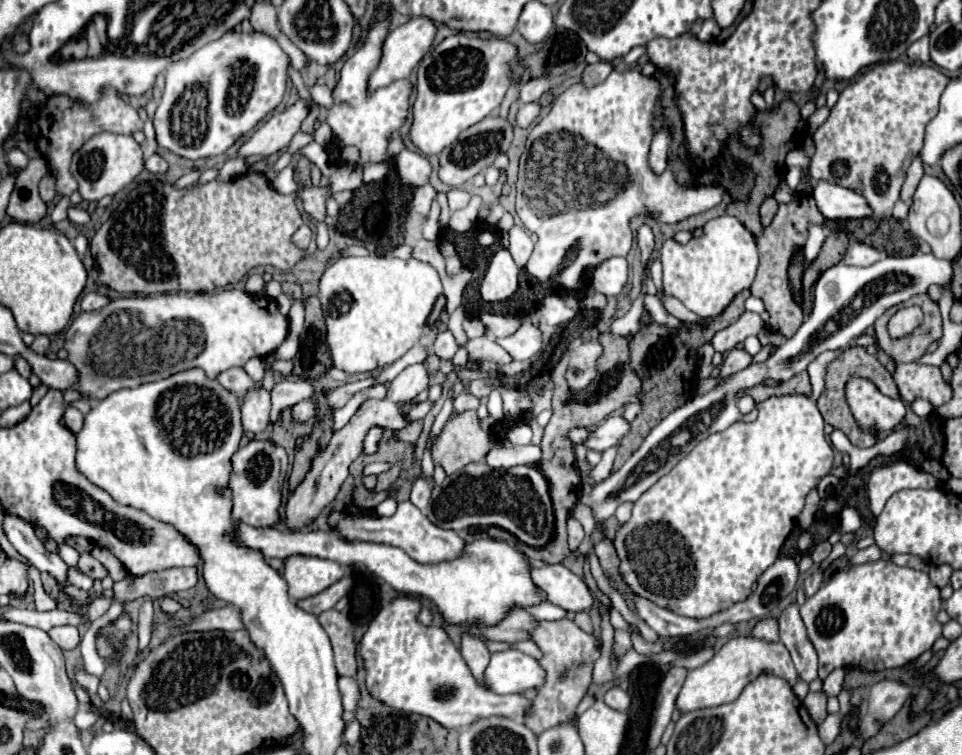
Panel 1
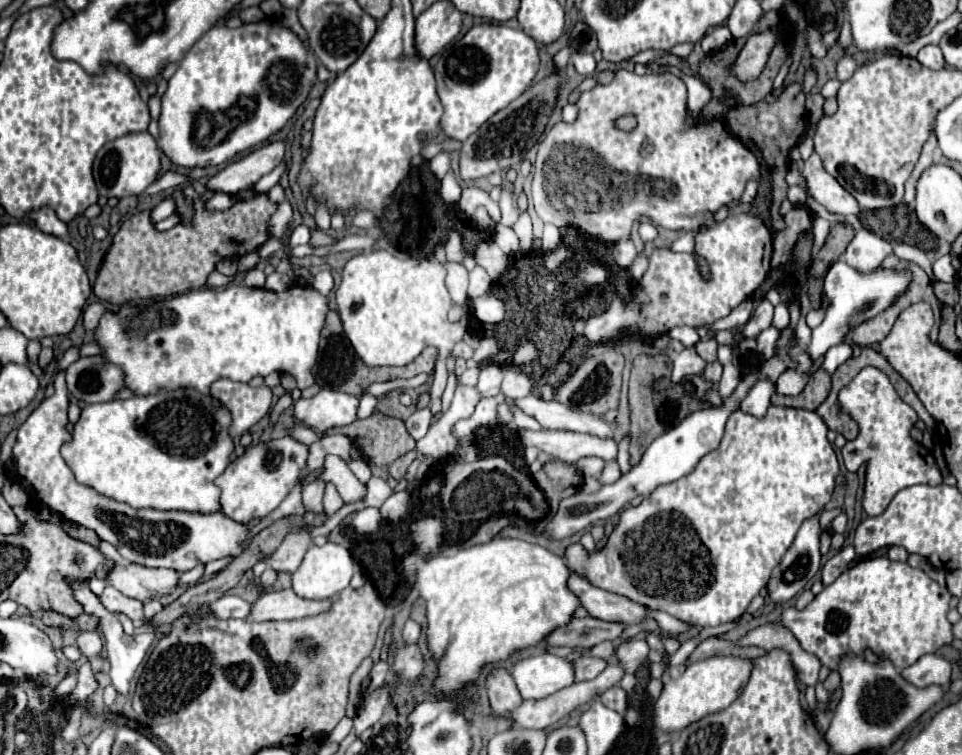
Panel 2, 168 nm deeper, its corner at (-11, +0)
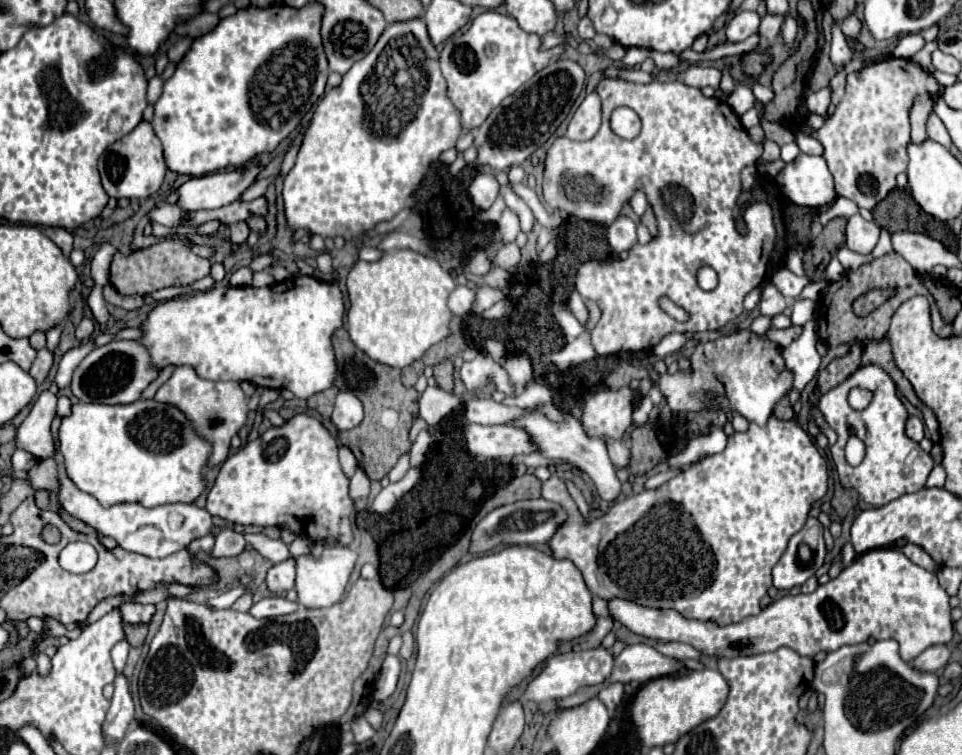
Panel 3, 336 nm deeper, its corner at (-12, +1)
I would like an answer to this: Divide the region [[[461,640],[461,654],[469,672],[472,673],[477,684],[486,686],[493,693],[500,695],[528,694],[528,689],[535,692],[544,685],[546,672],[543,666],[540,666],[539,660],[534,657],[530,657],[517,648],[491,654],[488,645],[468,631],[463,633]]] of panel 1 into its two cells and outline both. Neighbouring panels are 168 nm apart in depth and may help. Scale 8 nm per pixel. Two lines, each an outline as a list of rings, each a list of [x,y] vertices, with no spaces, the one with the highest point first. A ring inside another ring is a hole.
[[[468,631],[463,633],[461,640],[461,654],[469,672],[477,684],[485,686],[484,675],[491,659],[488,645]]]
[[[517,648],[494,652],[486,668],[485,686],[500,695],[535,692],[545,682],[546,672],[539,660]]]

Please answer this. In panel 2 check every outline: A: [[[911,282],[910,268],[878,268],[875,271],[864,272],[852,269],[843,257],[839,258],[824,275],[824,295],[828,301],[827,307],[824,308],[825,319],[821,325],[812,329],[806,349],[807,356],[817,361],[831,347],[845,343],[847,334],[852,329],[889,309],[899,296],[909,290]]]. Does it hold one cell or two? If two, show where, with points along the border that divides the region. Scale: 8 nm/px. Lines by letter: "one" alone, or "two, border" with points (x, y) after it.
A: one

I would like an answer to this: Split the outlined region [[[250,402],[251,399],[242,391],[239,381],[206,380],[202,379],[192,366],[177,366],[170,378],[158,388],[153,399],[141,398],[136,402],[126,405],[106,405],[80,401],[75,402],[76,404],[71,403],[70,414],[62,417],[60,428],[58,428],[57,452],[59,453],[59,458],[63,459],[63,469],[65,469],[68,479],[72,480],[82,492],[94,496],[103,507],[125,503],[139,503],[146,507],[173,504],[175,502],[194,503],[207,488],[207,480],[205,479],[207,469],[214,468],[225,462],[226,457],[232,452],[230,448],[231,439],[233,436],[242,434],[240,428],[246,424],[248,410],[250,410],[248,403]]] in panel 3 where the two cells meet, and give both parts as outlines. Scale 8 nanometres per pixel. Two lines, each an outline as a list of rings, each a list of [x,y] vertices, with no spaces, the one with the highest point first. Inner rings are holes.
[[[177,366],[170,378],[160,386],[153,400],[175,406],[184,413],[188,422],[203,440],[212,446],[208,457],[207,469],[214,468],[226,461],[231,451],[230,441],[233,436],[242,434],[240,428],[248,418],[248,403],[251,399],[242,391],[239,381],[213,381],[202,379],[192,366]]]
[[[138,399],[126,405],[71,403],[68,416],[62,417],[58,428],[57,452],[63,459],[63,469],[82,492],[90,494],[103,507],[115,504],[139,503],[154,507],[175,502],[194,503],[207,488],[205,479],[212,446],[195,434],[187,417],[175,406],[153,399]]]

